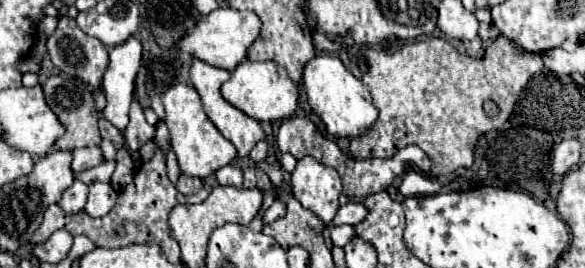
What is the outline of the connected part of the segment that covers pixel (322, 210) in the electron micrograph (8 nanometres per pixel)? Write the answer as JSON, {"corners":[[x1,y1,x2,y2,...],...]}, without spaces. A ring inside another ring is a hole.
{"corners":[[305,156,297,162,295,172,291,174,291,188,293,196,301,202,301,206,321,218,325,242,327,246,331,246,329,228,333,216,339,210,339,196,341,196,339,172,313,160,311,156]]}

